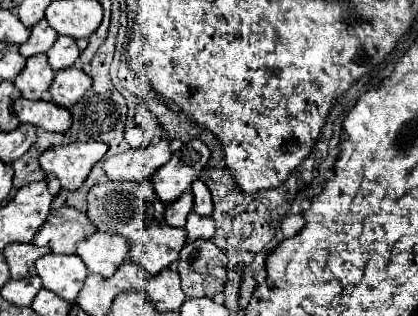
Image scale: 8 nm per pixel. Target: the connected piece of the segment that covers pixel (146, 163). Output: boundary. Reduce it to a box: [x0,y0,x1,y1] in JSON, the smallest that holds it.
[103,139,171,181]

